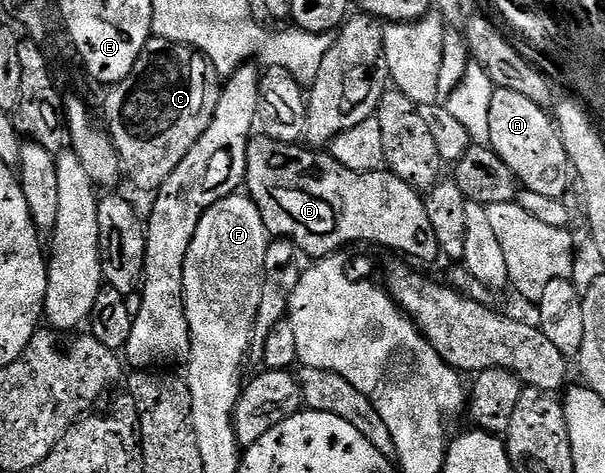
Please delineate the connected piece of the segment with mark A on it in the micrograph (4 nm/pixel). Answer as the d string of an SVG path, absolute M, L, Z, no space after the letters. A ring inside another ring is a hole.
M496 89L489 108L490 149L511 169L515 178L537 196L566 199L571 182L576 181L575 169L561 144L555 119L544 107L516 91Z

